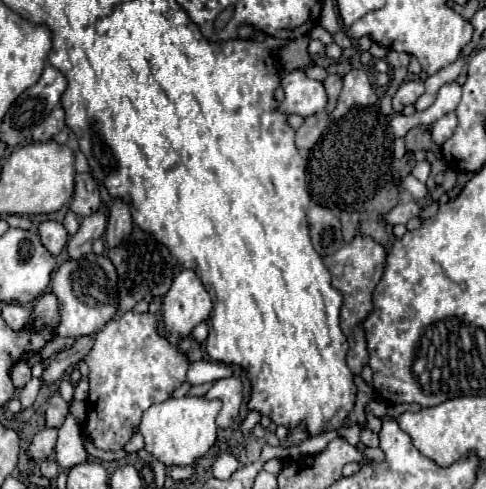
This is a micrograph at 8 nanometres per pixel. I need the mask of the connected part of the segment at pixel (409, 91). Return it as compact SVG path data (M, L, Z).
M406 81L400 85L400 89L396 91L394 99L392 99L392 107L394 111L402 111L406 105L414 105L418 101L418 97L425 92L423 81Z

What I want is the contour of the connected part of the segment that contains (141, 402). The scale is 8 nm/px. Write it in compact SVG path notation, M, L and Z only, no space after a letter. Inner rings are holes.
M128 311L122 319L106 323L106 327L94 333L92 339L94 345L86 359L82 359L90 371L90 405L84 433L96 447L118 451L130 441L130 429L140 423L142 413L150 405L164 401L186 381L188 359L158 335L156 317L152 313Z

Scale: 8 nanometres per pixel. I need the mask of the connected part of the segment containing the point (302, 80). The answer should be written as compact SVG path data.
M302 69L290 71L282 77L282 89L284 89L284 101L280 109L284 113L298 113L302 117L316 115L326 105L326 91L320 81L314 81L306 77Z

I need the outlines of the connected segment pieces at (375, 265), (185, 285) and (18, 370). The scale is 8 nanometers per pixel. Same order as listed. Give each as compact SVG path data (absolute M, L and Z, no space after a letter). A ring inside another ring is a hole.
M356 233L352 241L344 243L334 255L324 257L324 263L326 263L328 271L334 275L332 277L332 287L338 289L344 297L342 311L340 311L340 325L342 325L344 331L348 331L348 333L356 331L360 327L362 319L370 313L372 291L382 277L384 259L386 259L386 249L380 243L376 243L372 237L362 237L360 233Z
M184 269L172 283L170 291L164 295L162 321L168 333L188 337L192 329L206 321L212 311L212 299L200 283L198 275Z
M18 363L14 369L12 369L12 383L16 389L22 389L28 381L30 381L30 365L26 363Z

